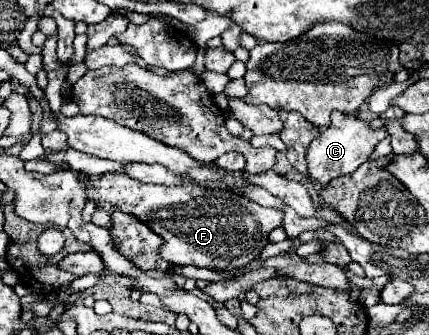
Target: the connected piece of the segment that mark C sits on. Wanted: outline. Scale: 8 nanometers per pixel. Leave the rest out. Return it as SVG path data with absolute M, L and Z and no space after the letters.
M333 112L331 126L327 130L323 130L321 136L309 144L309 150L307 150L309 176L325 186L333 178L357 170L363 162L369 160L377 142L387 136L389 136L387 128L371 128L371 124L367 120L361 120L361 118L349 116L349 114L341 114L341 112Z

